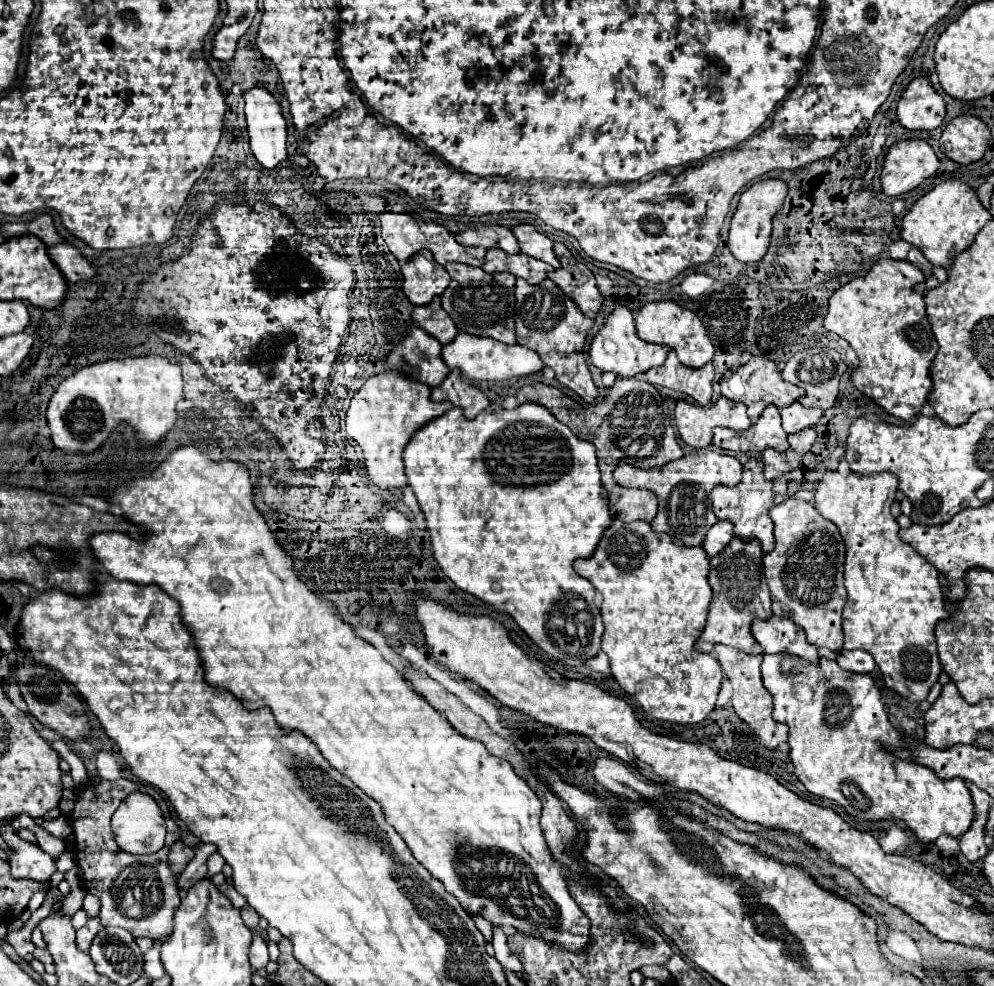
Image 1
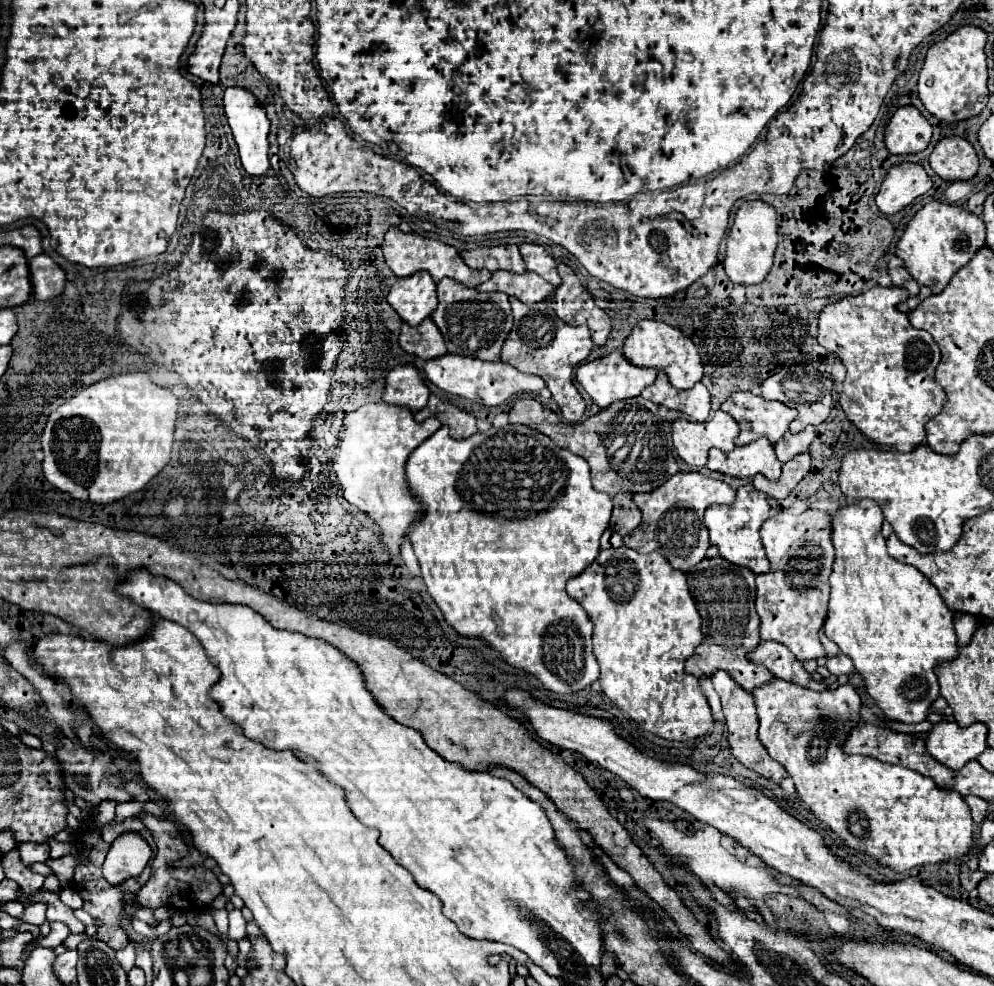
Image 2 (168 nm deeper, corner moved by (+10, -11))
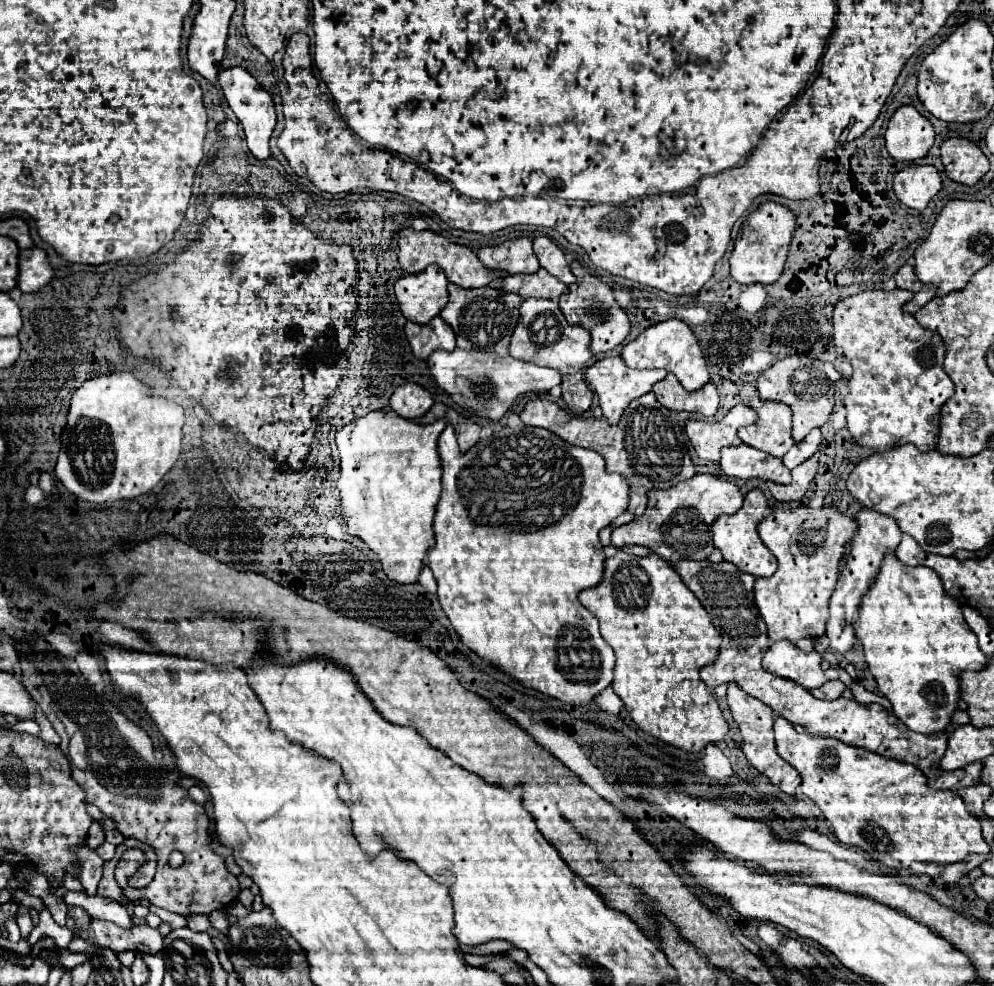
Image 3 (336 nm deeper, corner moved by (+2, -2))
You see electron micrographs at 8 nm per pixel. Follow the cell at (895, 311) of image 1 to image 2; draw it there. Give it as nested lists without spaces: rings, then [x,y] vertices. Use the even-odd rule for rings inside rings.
[[[874,286],[864,294],[842,298],[826,306],[820,314],[818,326],[818,344],[834,352],[846,366],[846,380],[840,394],[840,408],[844,410],[846,418],[870,442],[894,448],[898,452],[910,452],[924,444],[926,422],[946,404],[946,392],[942,392],[942,386],[934,380],[934,370],[940,362],[940,350],[928,332],[910,326],[908,316],[896,308],[896,304],[904,302],[906,298],[908,292],[904,288]]]

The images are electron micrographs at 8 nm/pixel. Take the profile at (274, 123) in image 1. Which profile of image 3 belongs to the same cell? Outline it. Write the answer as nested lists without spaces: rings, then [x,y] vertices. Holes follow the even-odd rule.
[[[232,67],[232,69],[222,69],[222,75],[218,75],[218,83],[224,91],[224,97],[230,105],[230,109],[234,111],[234,115],[238,117],[238,121],[242,123],[244,127],[244,133],[246,133],[246,141],[248,141],[248,149],[250,153],[256,157],[256,159],[268,159],[272,153],[270,153],[270,147],[268,147],[268,141],[270,141],[270,135],[274,131],[274,125],[276,125],[276,111],[274,111],[274,103],[272,103],[272,97],[260,87],[260,83],[242,67]]]

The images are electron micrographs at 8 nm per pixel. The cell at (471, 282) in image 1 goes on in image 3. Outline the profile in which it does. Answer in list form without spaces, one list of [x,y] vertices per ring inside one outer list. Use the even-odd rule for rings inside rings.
[[[448,283],[448,291],[450,291],[450,301],[440,311],[440,317],[454,329],[456,345],[464,351],[482,351],[496,357],[506,357],[510,337],[520,317],[522,297],[518,293],[508,293],[492,287],[462,289],[454,283]]]

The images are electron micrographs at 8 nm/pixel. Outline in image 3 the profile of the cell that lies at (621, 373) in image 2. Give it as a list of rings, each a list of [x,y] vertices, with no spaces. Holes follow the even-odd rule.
[[[604,357],[590,365],[586,369],[586,381],[588,385],[598,393],[598,403],[604,411],[604,417],[614,425],[618,423],[622,411],[628,407],[628,403],[652,389],[656,381],[662,381],[666,377],[664,369],[650,369],[650,371],[640,371],[640,369],[630,369],[622,357]]]

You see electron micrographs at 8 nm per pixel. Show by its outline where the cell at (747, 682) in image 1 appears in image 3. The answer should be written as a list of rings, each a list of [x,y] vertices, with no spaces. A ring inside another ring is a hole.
[[[736,683],[728,685],[728,693],[726,693],[730,711],[734,715],[734,721],[738,723],[738,729],[742,733],[742,741],[744,741],[744,755],[746,759],[760,771],[764,773],[772,783],[776,783],[784,793],[794,795],[796,787],[800,785],[800,775],[798,771],[786,763],[778,753],[776,753],[776,745],[774,745],[774,731],[772,731],[772,723],[774,723],[774,711],[770,707],[766,707],[766,703],[750,697],[746,691],[742,691]]]

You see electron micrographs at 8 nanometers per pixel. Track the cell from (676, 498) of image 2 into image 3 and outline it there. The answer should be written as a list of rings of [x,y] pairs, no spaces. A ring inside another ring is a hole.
[[[694,475],[670,489],[652,489],[648,493],[648,507],[642,517],[626,523],[612,533],[612,545],[644,545],[658,553],[668,563],[684,559],[704,561],[714,551],[710,525],[722,513],[736,513],[744,501],[736,483],[720,479],[716,475]]]

